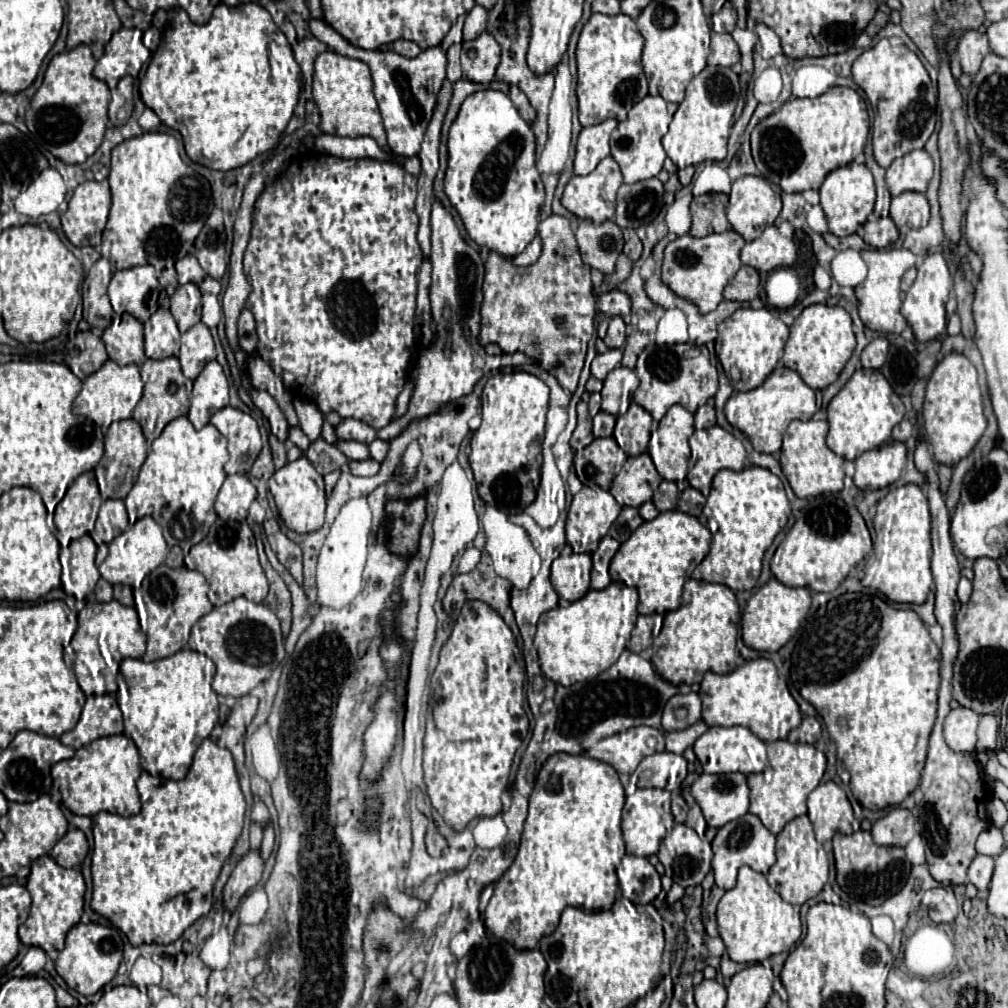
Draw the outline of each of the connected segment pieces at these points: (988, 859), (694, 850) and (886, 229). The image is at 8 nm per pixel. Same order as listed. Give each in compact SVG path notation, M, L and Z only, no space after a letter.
M978 854L968 870L968 880L978 888L978 890L986 890L990 880L992 880L992 872L994 872L994 858L992 856L982 856Z
M674 824L672 832L660 844L658 858L666 868L666 876L684 888L700 884L704 880L704 876L710 872L710 862L708 862L708 866L702 864L702 840L698 838L698 834L692 828L684 826L684 824Z
M871 215L864 224L864 240L874 248L892 246L898 238L899 231L890 217L876 219Z

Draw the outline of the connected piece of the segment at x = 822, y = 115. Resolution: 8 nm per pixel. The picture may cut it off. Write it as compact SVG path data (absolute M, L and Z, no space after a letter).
M834 86L818 98L794 98L760 120L752 130L752 156L760 174L784 192L818 190L828 172L850 164L864 152L870 118L862 96L846 86Z

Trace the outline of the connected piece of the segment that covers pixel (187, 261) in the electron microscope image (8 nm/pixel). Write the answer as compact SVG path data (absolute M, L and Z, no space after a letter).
M188 254L176 262L176 272L178 272L180 284L188 284L188 282L202 284L202 280L206 278L206 272L200 268L200 264L196 262L196 258L192 254Z

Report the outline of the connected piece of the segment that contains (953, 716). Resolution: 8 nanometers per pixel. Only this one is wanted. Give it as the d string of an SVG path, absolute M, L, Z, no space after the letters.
M956 708L950 710L950 714L944 720L944 738L946 744L954 752L974 754L976 752L976 726L978 726L980 714L976 714L970 708Z

